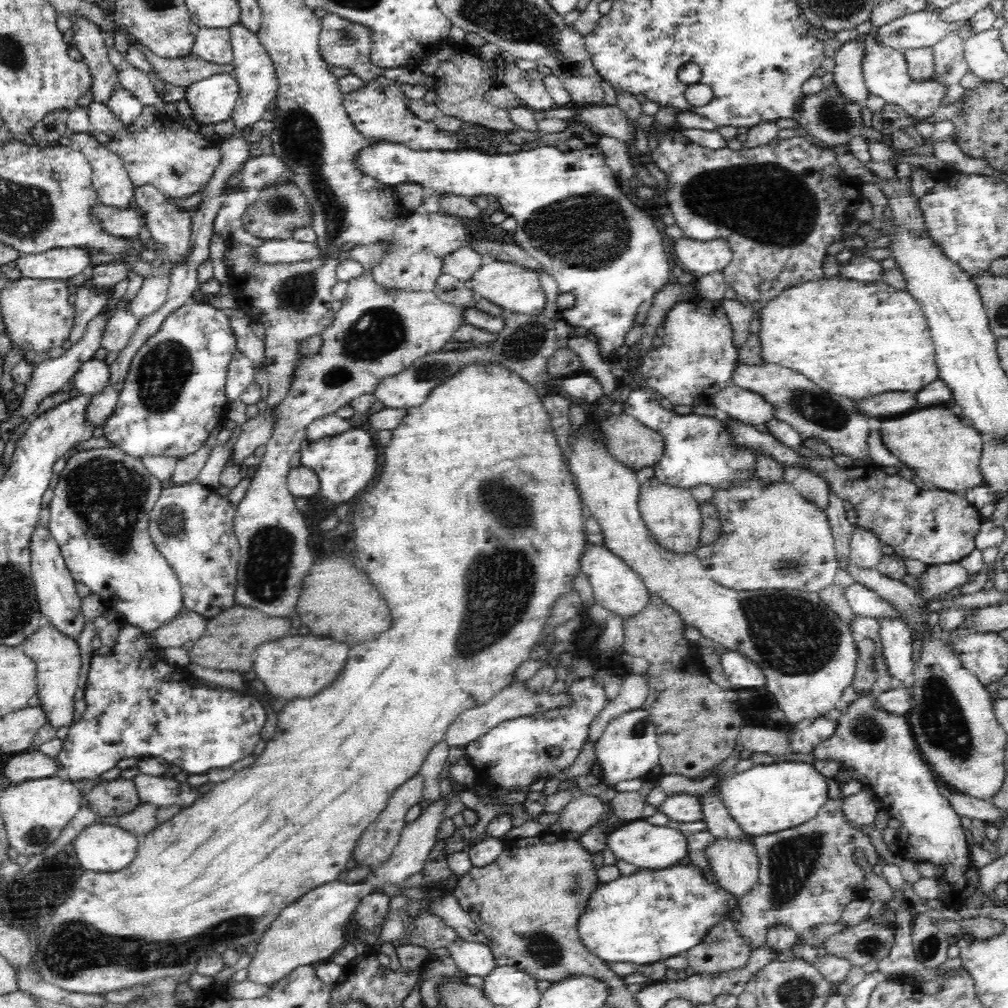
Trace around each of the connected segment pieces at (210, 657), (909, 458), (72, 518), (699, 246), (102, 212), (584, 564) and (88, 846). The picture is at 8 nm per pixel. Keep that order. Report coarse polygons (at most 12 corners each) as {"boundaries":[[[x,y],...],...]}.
{"boundaries":[[[233,604],[207,619],[188,658],[245,675],[258,643],[290,622]],[[945,404],[881,420],[888,451],[930,487],[984,485],[984,436]],[[116,448],[74,452],[49,506],[73,579],[143,634],[181,605],[152,542],[163,489]],[[676,239],[674,254],[697,276],[722,271],[733,258],[724,239]],[[96,203],[89,214],[101,232],[136,237],[146,226],[139,208],[118,210]],[[586,542],[579,558],[596,603],[636,614],[650,592],[605,544]],[[106,824],[73,841],[86,870],[116,873],[136,859],[140,838]]]}

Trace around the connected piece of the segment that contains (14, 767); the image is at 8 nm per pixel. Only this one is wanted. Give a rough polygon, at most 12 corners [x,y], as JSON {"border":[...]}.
{"border":[[39,749],[13,754],[2,764],[10,783],[56,777],[58,757]]}

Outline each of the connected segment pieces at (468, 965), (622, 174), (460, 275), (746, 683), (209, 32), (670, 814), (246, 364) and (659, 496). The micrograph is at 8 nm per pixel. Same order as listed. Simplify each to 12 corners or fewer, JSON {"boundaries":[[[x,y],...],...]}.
{"boundaries":[[[458,937],[445,948],[466,975],[483,977],[497,966],[481,942]],[[603,134],[596,146],[614,175],[636,180],[627,143]],[[464,246],[444,257],[439,274],[469,283],[486,264]],[[740,651],[720,654],[727,682],[756,688],[766,682],[760,665]],[[199,27],[192,52],[233,64],[228,28]],[[674,794],[657,807],[670,821],[702,820],[698,796]],[[238,349],[227,370],[228,404],[255,382],[252,362]],[[655,476],[639,486],[637,509],[665,549],[701,545],[700,504],[690,489]]]}

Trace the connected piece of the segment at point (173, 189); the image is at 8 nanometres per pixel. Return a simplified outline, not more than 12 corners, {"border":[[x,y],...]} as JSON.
{"border":[[161,115],[101,145],[134,186],[173,200],[199,192],[217,143]]}

